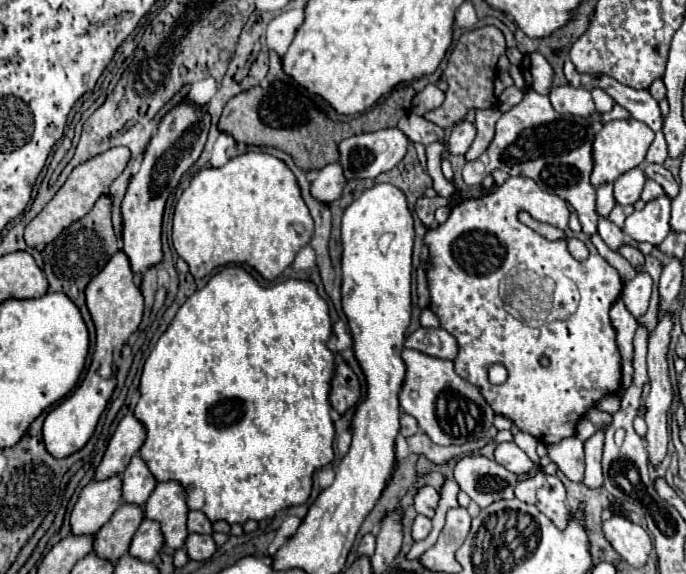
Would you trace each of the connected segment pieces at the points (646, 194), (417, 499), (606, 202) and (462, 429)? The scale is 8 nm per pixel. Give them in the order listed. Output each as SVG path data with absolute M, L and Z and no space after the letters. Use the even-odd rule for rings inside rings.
M647 179L647 181L645 181L645 187L643 187L643 193L641 193L641 199L647 203L647 201L651 201L651 199L663 195L663 193L665 193L665 191L663 191L663 187L661 187L659 183L655 183L653 179Z
M421 485L413 497L413 505L415 505L417 513L421 513L425 517L433 517L437 501L439 501L439 493L431 485Z
M611 185L599 187L599 189L597 189L597 215L599 215L599 217L607 217L613 207L615 207L615 199L613 199Z
M403 349L403 361L407 365L407 375L405 375L403 389L399 393L401 409L417 419L419 427L429 435L429 439L433 443L437 443L437 445L463 445L467 441L477 441L477 439L483 439L487 435L487 429L493 425L495 413L485 403L485 399L479 395L479 389L473 387L471 383L467 383L465 379L461 379L453 371L453 361L431 359L429 355L423 355L423 353L411 351L411 349ZM413 391L417 393L417 397L411 397Z

